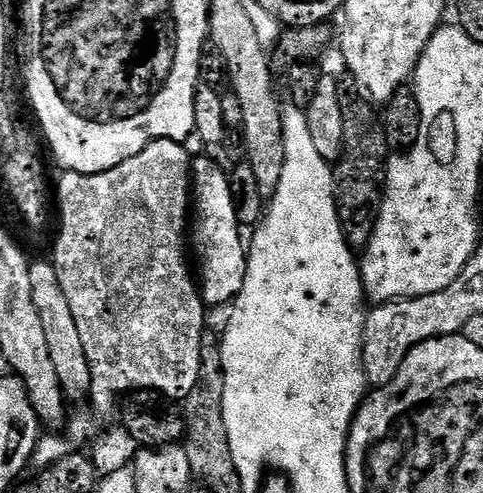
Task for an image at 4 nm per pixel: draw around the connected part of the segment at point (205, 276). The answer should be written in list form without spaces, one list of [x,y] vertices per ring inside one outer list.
[[[196,157],[192,162],[192,197],[194,198],[194,224],[190,241],[196,244],[196,257],[200,260],[198,285],[205,306],[224,305],[235,301],[246,283],[248,251],[246,241],[240,238],[242,226],[234,215],[234,199],[230,199],[228,173],[220,170],[208,157]]]

